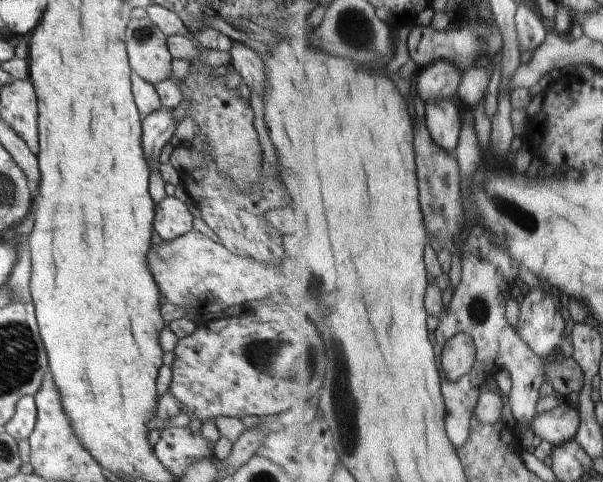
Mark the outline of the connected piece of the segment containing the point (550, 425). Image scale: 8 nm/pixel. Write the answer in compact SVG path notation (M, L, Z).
M564 403L549 413L539 414L530 427L543 440L558 447L577 439L583 423L580 408Z

